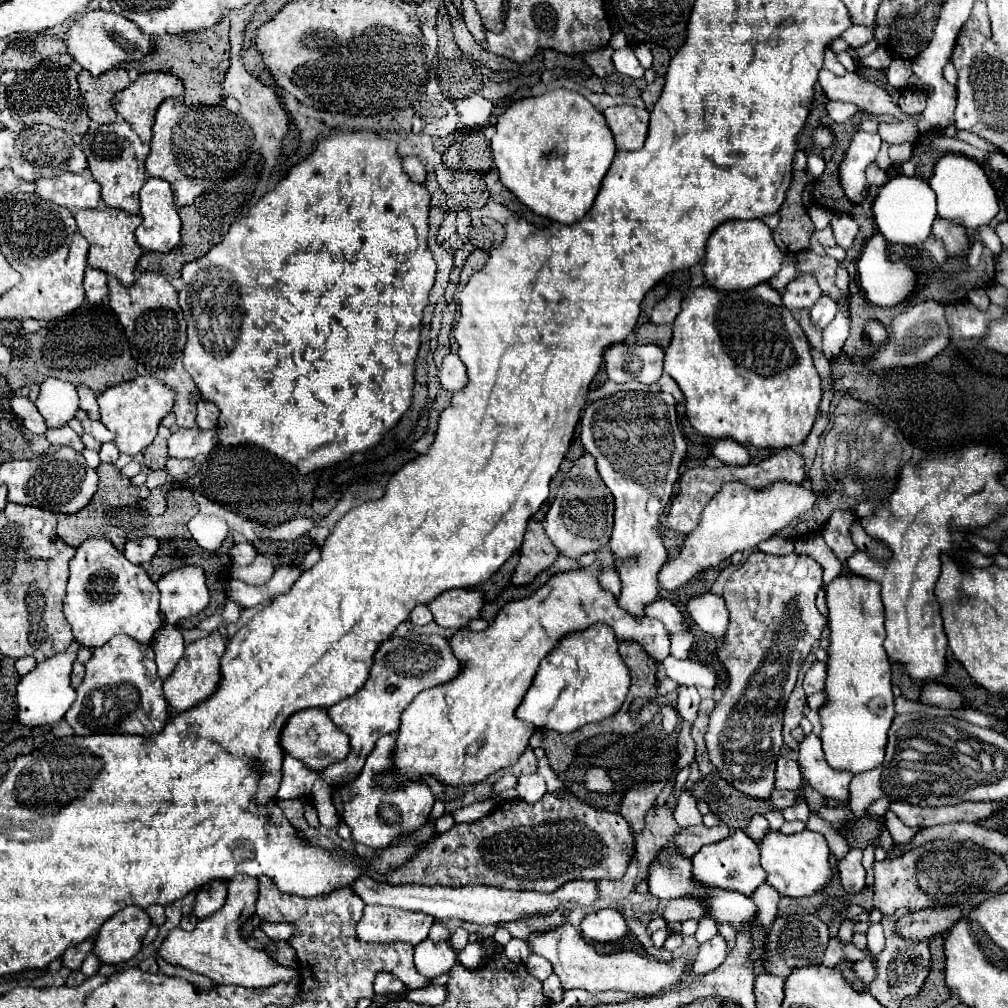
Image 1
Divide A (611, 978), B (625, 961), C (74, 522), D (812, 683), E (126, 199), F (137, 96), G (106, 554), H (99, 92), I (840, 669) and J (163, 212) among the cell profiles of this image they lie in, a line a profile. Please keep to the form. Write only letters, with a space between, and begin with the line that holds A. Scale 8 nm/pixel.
A B
C
D
E
F
G
H
I
J

